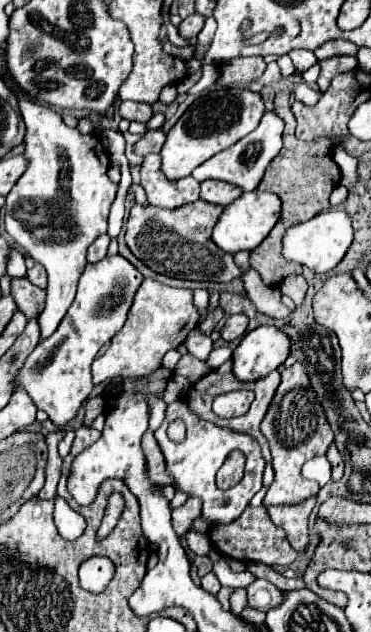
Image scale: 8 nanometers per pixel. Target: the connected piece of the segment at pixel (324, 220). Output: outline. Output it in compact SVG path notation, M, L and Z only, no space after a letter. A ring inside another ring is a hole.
M329 209L325 213L315 215L313 219L293 225L283 239L283 255L289 261L295 261L299 265L305 265L313 269L315 273L327 273L339 265L339 261L345 257L349 245L353 243L353 225L351 217L345 211Z

